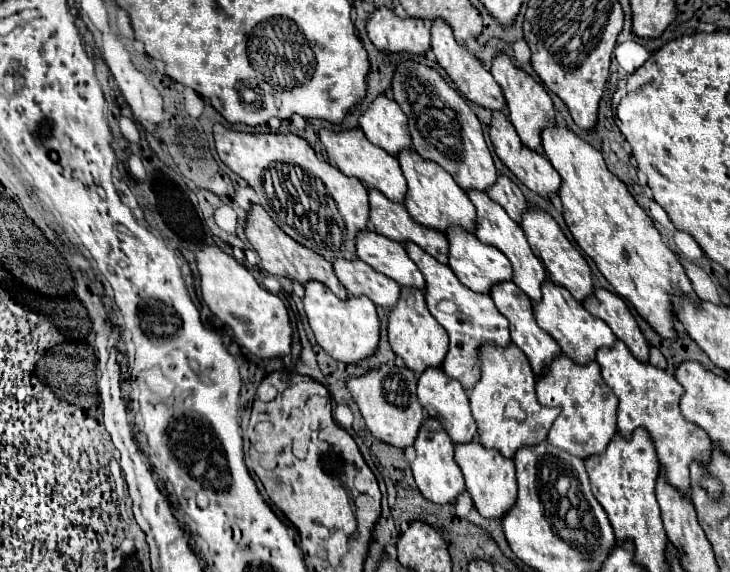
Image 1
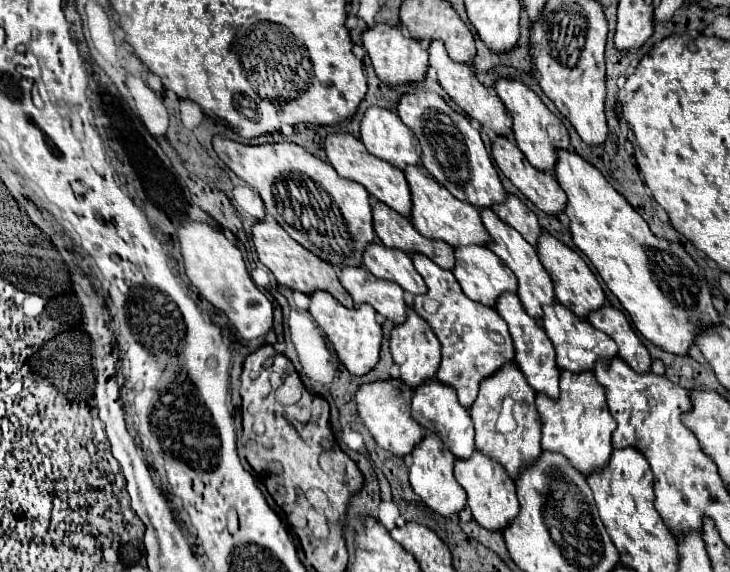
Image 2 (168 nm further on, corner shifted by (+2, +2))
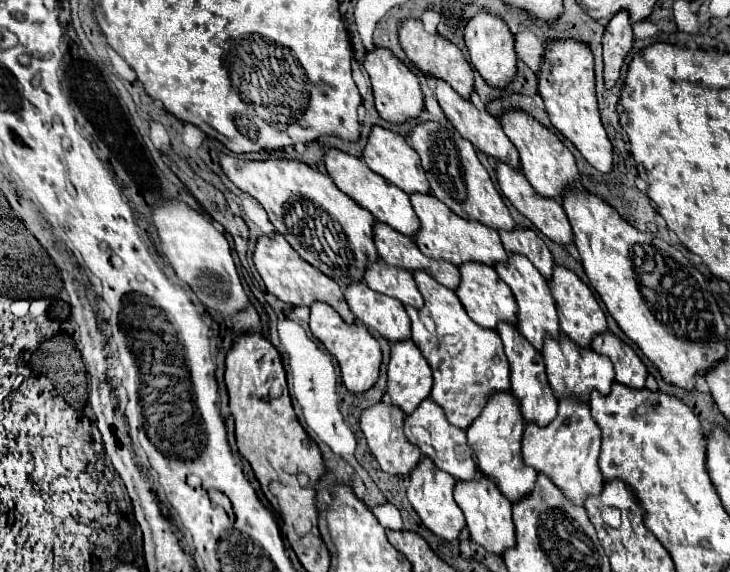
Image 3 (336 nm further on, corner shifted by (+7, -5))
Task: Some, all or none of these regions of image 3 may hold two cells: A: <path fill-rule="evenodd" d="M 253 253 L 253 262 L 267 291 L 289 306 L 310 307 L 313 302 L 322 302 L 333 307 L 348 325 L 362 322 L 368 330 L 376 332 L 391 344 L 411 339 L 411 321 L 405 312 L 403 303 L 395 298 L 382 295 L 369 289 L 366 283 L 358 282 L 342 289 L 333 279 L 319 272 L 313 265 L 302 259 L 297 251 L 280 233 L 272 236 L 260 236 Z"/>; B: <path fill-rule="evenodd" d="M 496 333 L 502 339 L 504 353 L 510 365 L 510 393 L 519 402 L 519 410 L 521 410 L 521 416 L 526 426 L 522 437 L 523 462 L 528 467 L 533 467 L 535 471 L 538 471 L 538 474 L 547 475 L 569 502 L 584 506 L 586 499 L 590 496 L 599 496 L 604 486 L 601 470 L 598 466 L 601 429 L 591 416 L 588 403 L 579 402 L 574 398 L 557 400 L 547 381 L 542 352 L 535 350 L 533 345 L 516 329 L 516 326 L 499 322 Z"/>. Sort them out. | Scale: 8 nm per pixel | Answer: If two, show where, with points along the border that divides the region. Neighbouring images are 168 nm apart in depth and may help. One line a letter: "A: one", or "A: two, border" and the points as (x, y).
A: two, border (343, 289), (343, 298), (357, 320)
B: two, border (558, 400), (557, 413), (547, 424), (538, 426), (534, 422), (528, 422), (525, 425)

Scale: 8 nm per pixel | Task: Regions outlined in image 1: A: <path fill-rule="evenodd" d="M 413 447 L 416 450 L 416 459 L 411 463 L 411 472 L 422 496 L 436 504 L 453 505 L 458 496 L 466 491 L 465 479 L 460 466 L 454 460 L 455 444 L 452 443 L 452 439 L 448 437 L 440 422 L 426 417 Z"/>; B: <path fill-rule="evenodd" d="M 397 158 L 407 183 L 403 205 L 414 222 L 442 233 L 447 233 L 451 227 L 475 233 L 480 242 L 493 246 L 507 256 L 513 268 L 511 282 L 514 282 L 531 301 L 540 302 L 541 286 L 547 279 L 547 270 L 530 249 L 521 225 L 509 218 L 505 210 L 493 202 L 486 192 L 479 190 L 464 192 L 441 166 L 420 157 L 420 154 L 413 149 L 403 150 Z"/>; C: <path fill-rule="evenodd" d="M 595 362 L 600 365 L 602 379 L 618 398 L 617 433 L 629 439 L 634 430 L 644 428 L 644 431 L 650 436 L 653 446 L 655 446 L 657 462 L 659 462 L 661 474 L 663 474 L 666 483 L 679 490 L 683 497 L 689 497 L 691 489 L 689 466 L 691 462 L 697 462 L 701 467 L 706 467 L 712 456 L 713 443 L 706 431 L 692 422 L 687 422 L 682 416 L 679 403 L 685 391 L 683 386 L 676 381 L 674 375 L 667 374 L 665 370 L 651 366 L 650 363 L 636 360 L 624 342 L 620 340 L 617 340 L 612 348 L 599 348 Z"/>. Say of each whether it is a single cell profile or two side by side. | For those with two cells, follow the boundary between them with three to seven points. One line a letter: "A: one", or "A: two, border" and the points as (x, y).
A: one
B: two, border (467, 193), (467, 197), (476, 212), (475, 232)
C: one

